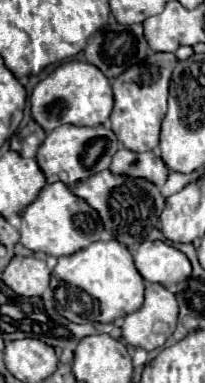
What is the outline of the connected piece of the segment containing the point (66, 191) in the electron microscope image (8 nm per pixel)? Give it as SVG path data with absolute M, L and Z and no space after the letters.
M61 181L49 183L41 189L37 199L25 209L19 227L21 245L25 245L35 253L47 253L55 257L73 255L75 251L97 241L101 237L101 231L103 231L103 223L99 219L99 213L87 201L73 195L71 189Z

